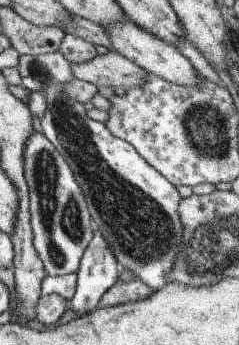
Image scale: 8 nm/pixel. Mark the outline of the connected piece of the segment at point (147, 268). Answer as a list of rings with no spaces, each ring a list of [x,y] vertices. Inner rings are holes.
[[[60,52],[35,56],[20,55],[16,69],[21,77],[20,85],[29,92],[41,91],[47,101],[47,109],[40,120],[42,135],[69,165],[75,183],[85,195],[85,203],[87,203],[85,207],[89,211],[93,229],[101,233],[101,237],[105,239],[110,253],[113,253],[113,259],[117,261],[120,268],[129,269],[149,289],[160,289],[168,281],[167,273],[173,261],[177,259],[177,253],[181,251],[181,221],[177,215],[181,197],[177,189],[161,173],[157,173],[153,167],[147,165],[129,143],[113,137],[103,123],[89,119],[83,105],[69,99],[61,91],[61,83],[67,83],[74,77],[69,71],[70,64]]]

